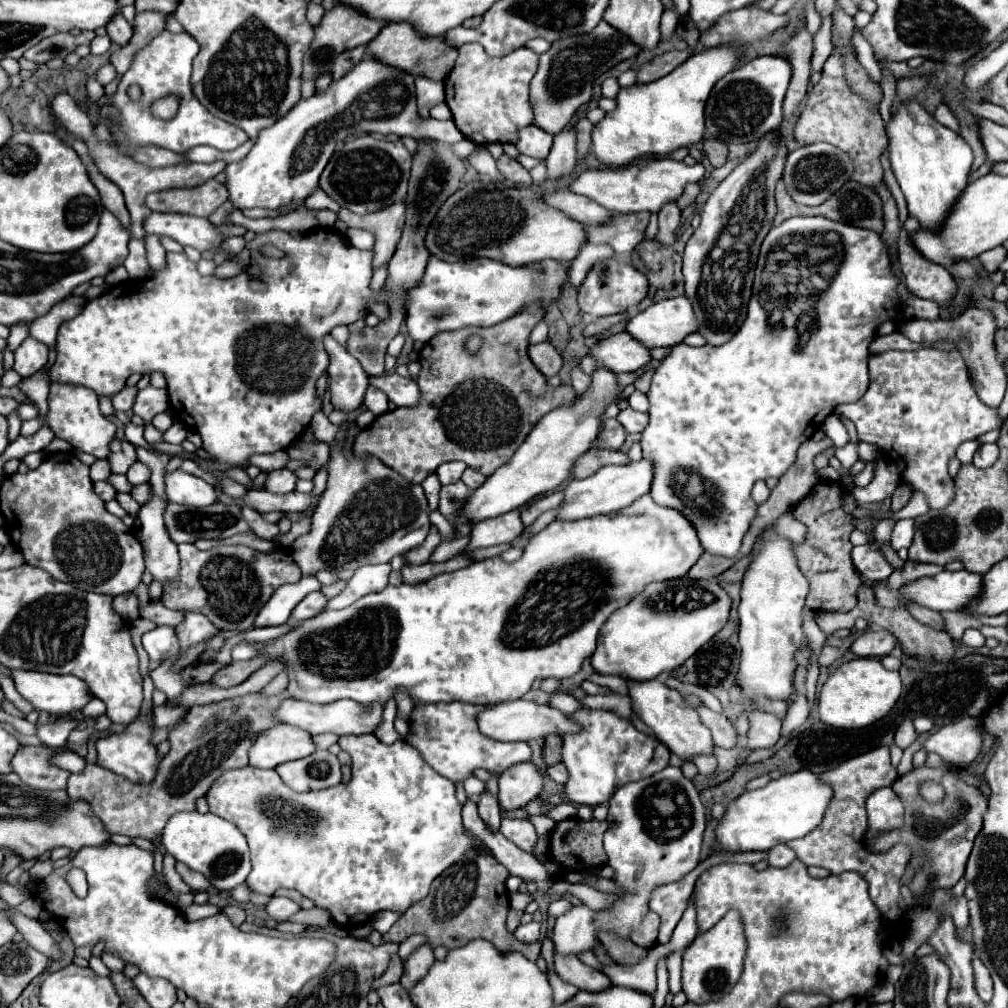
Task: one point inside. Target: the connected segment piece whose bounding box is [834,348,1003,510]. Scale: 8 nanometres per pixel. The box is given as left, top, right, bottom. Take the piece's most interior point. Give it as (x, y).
(921, 406)

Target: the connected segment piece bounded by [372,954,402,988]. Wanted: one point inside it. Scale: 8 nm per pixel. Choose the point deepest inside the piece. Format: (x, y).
(394, 971)

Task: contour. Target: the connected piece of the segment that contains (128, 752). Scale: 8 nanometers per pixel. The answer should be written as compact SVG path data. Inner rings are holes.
M142 720L132 722L130 726L126 726L126 730L122 734L110 736L106 740L96 742L96 750L98 750L98 764L106 770L112 770L120 776L126 776L128 780L134 782L150 782L156 774L160 756L156 752L156 748L150 744L150 734L154 730L154 724L146 724Z

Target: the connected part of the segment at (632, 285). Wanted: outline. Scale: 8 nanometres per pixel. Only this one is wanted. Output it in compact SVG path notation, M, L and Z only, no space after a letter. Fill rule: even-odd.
M612 256L606 260L598 260L586 274L584 282L578 286L578 306L582 312L598 318L598 316L612 316L622 314L636 308L648 294L648 280L642 272L638 272L632 264L624 258Z

